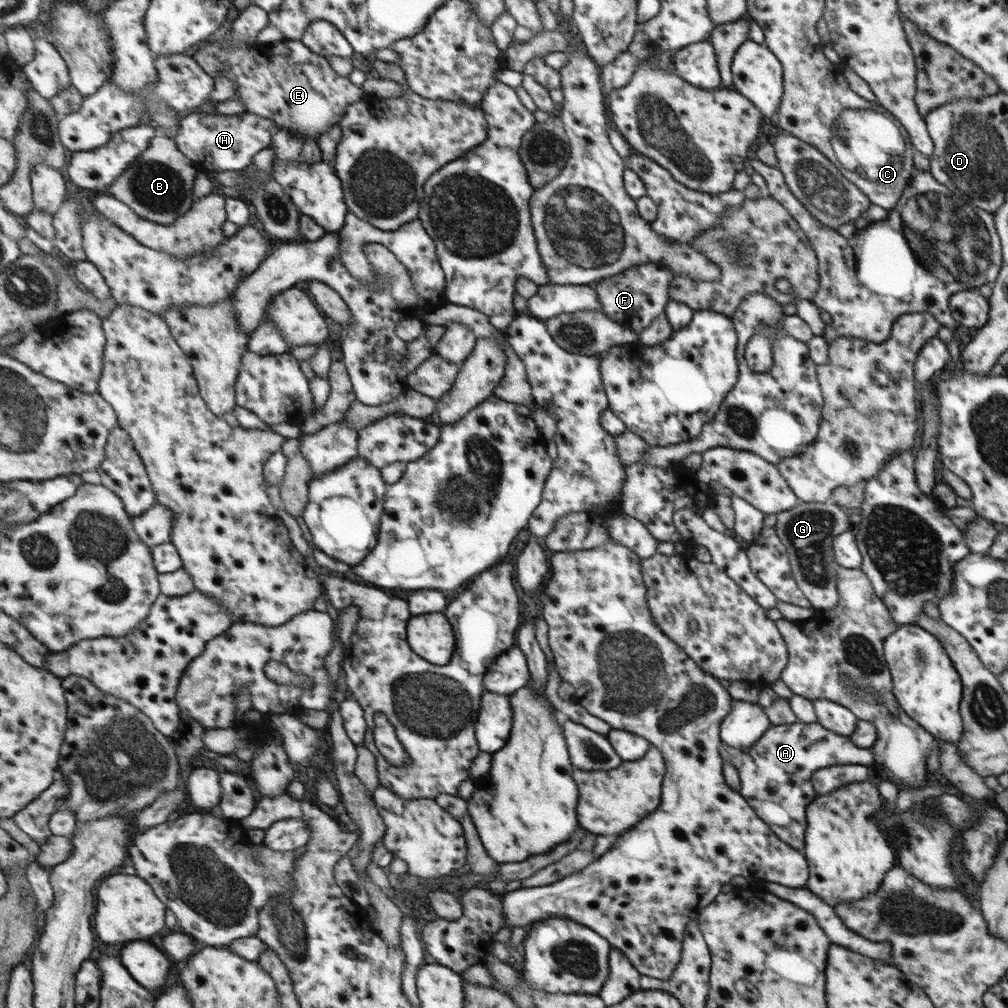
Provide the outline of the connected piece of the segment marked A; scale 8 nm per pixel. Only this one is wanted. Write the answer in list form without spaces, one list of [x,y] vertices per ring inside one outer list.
[[[817,723],[771,725],[756,742],[756,745],[749,747],[749,749],[735,749],[721,744],[719,750],[723,761],[733,764],[733,767],[738,770],[739,793],[748,801],[748,805],[756,811],[764,823],[768,824],[777,838],[782,839],[790,847],[794,847],[800,852],[804,847],[805,807],[816,797],[811,781],[816,770],[834,765],[855,764],[871,767],[875,765],[875,759],[869,749],[857,747],[849,737],[826,730]]]

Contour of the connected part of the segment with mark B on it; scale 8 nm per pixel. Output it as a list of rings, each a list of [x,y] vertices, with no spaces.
[[[156,135],[149,148],[129,165],[108,190],[115,199],[121,199],[141,218],[171,225],[189,213],[196,202],[194,184],[200,172],[196,165],[180,149],[176,139]]]

